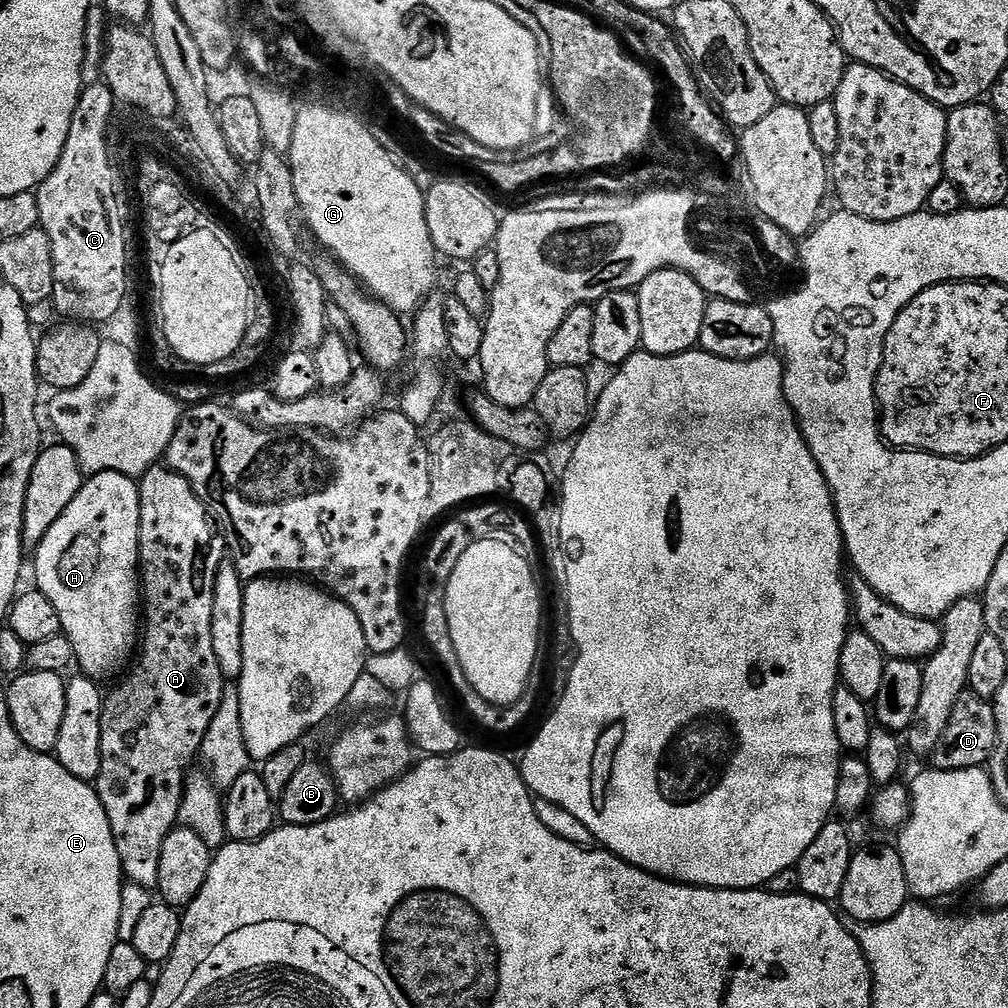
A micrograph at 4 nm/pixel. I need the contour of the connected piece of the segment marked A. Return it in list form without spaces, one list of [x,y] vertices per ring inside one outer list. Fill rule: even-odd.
[[[157,466],[139,477],[138,483],[140,486],[140,579],[142,581],[142,643],[138,648],[140,665],[137,666],[136,672],[130,673],[112,693],[109,691],[104,697],[102,766],[98,778],[94,781],[94,787],[106,810],[106,818],[110,818],[110,830],[116,839],[118,858],[124,871],[125,881],[152,890],[155,889],[158,882],[158,862],[162,858],[162,842],[166,834],[170,834],[172,829],[177,827],[180,818],[180,803],[184,797],[186,773],[193,767],[191,766],[192,759],[196,760],[201,755],[203,736],[208,731],[214,714],[218,713],[226,685],[222,670],[218,666],[218,657],[214,655],[214,645],[210,634],[210,610],[214,610],[214,578],[220,569],[221,560],[225,559],[226,548],[220,542],[212,544],[214,524],[210,519],[208,507],[198,498],[198,494],[194,494],[187,478],[178,475],[167,466]]]

